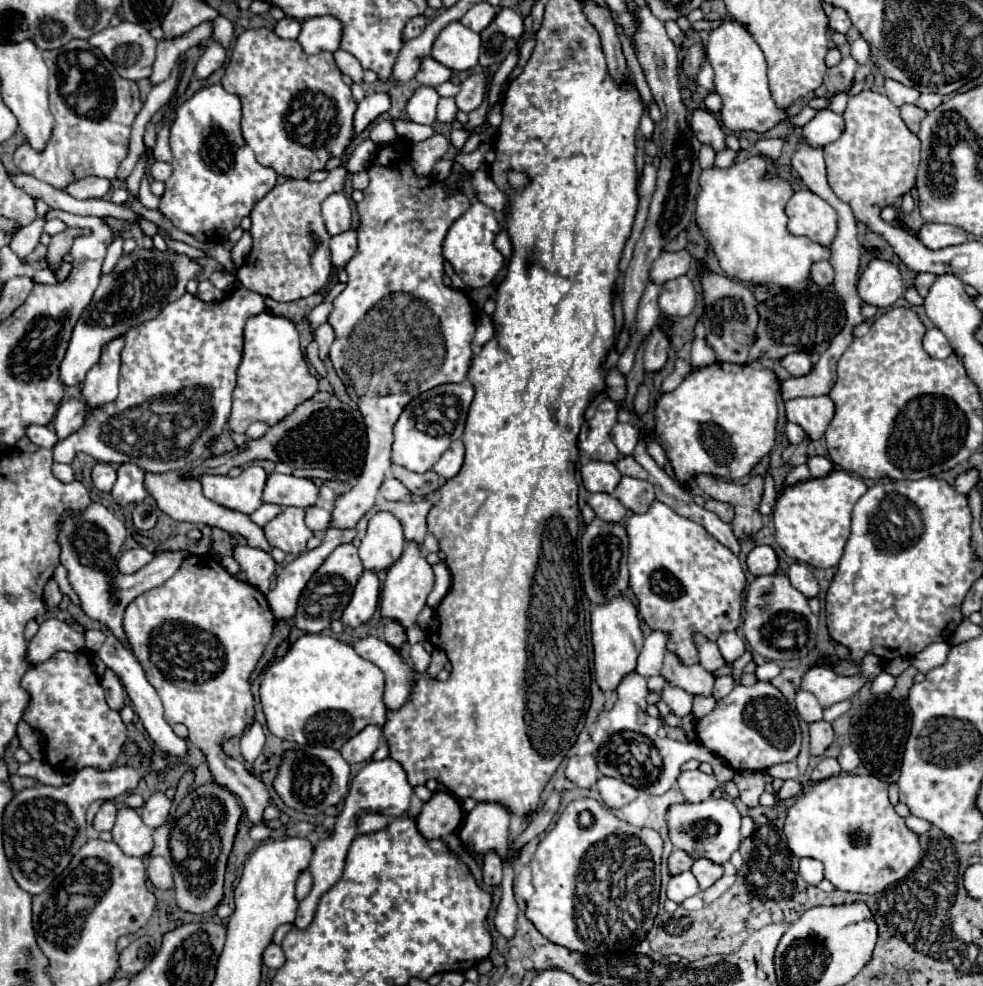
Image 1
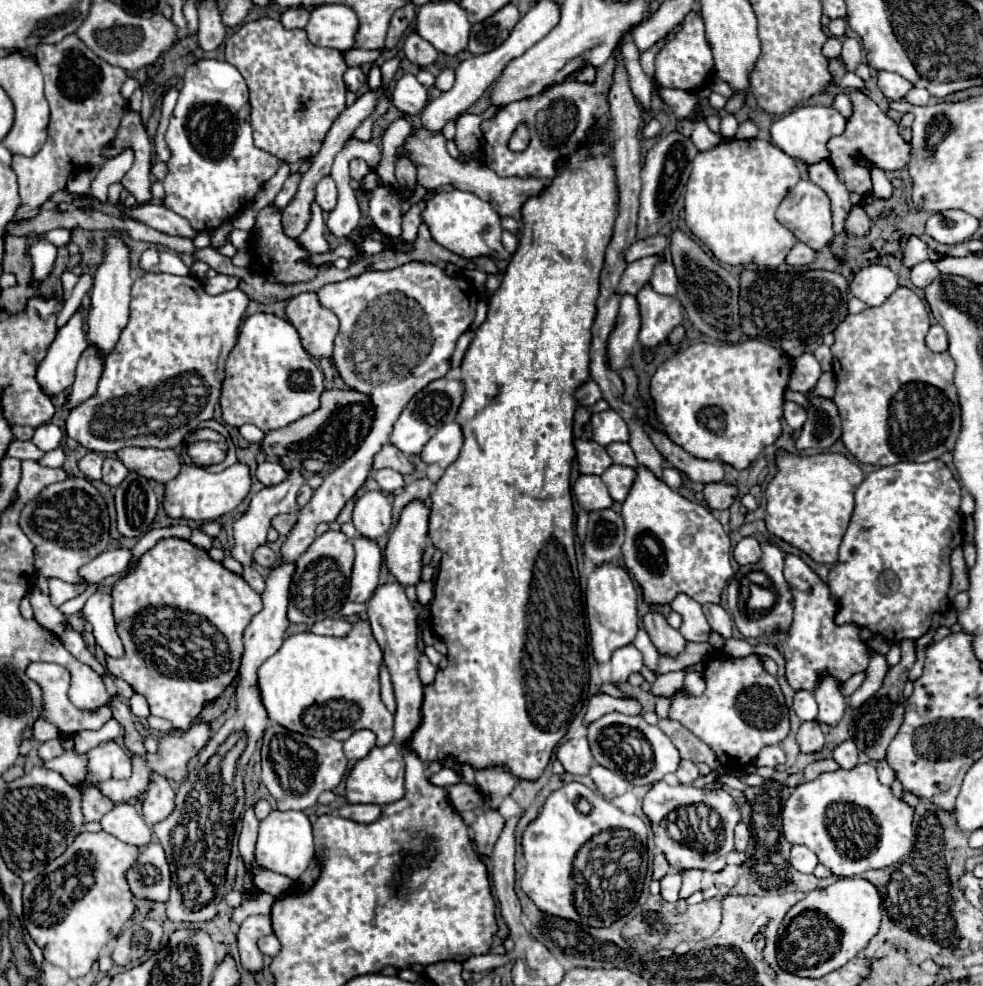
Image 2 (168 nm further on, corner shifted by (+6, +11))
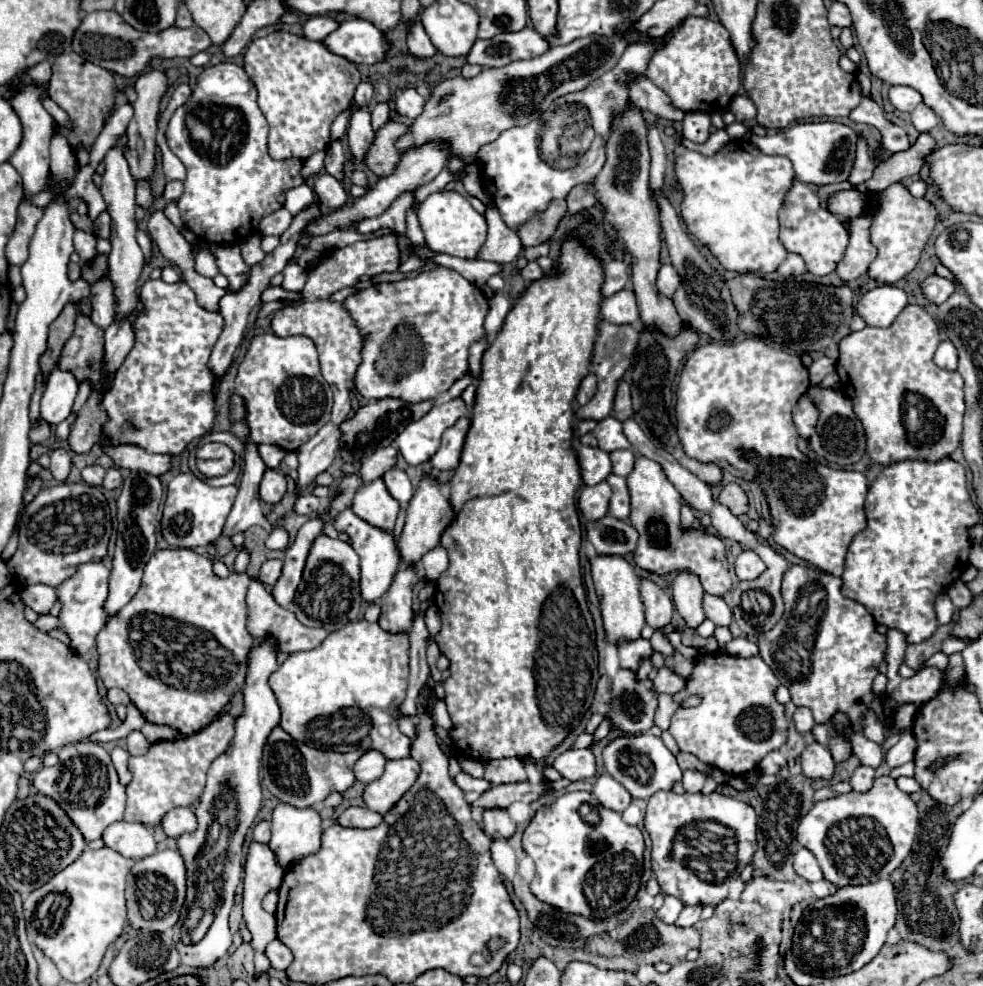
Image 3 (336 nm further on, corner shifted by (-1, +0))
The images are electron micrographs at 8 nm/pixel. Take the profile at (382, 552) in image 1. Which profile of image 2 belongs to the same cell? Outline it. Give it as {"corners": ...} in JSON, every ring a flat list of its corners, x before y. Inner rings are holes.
{"corners":[[375,491,365,493,355,503,353,525,361,537,369,537,371,541,377,541,393,525,391,501,383,493,375,493]]}

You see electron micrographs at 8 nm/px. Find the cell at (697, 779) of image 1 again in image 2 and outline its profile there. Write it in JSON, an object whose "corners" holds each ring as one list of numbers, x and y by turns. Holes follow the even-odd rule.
{"corners":[[681,761,675,775,677,775,681,785,691,785,699,777,699,769,697,769,697,765,693,761]]}

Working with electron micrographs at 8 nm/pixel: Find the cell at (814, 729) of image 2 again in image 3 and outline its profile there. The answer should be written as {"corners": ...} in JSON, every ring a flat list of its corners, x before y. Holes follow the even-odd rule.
{"corners":[[812,742,802,752,802,772,810,780,832,780,834,760,826,746]]}

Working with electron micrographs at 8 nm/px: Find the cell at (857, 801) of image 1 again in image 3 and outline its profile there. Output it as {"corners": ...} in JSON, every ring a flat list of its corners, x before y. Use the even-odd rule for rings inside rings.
{"corners":[[890,776,876,778,868,794,848,792,816,802,800,820,798,842,808,848,828,882,836,888,848,884,870,884,890,874,908,856,918,830,918,810,906,792,896,788]]}

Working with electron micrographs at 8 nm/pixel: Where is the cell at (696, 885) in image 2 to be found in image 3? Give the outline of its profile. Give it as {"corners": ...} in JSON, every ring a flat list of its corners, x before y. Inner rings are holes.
{"corners":[[688,906,680,912,680,918,676,920,676,926,680,928,688,928,688,926,696,926,700,922,700,912,702,906]]}

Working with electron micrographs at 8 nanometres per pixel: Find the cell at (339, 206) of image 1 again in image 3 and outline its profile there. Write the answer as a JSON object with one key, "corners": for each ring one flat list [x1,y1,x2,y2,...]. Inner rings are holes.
{"corners":[[320,172,314,176,314,192,316,192,320,204,328,206,330,210,344,206,348,200,344,186,334,176,330,176,328,172]]}

